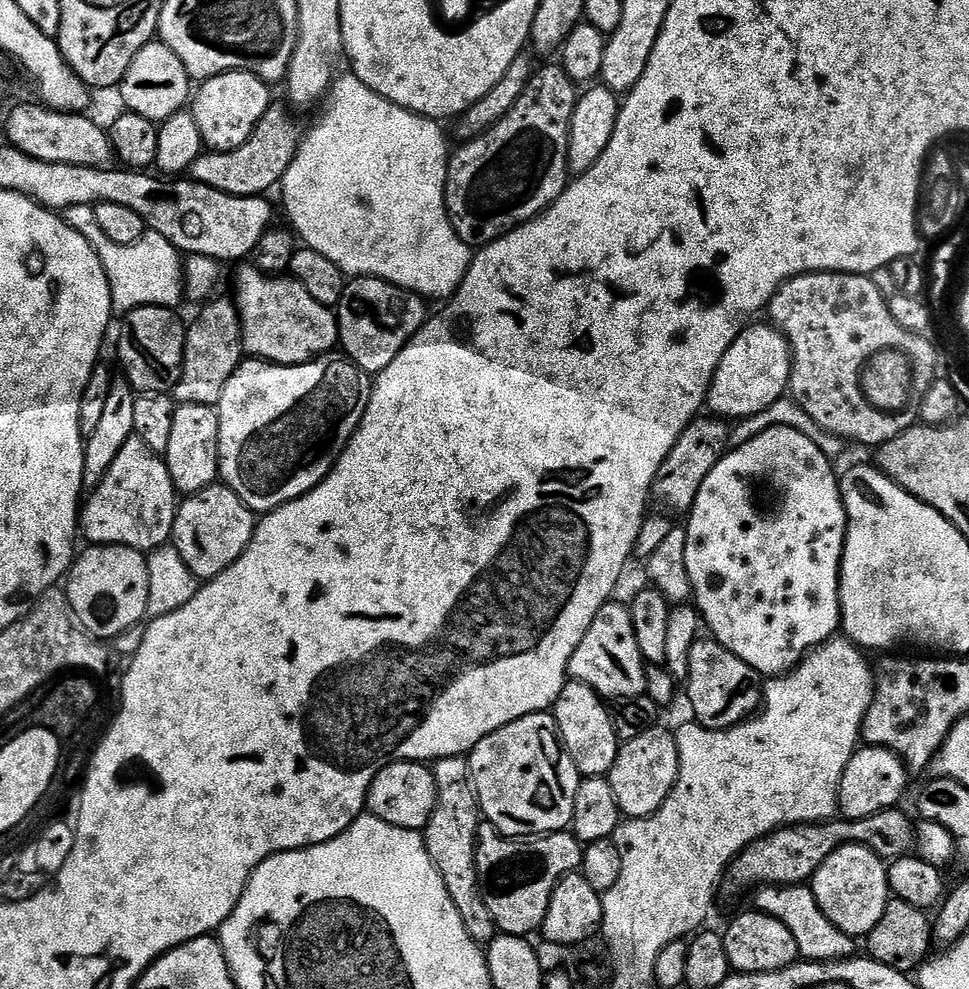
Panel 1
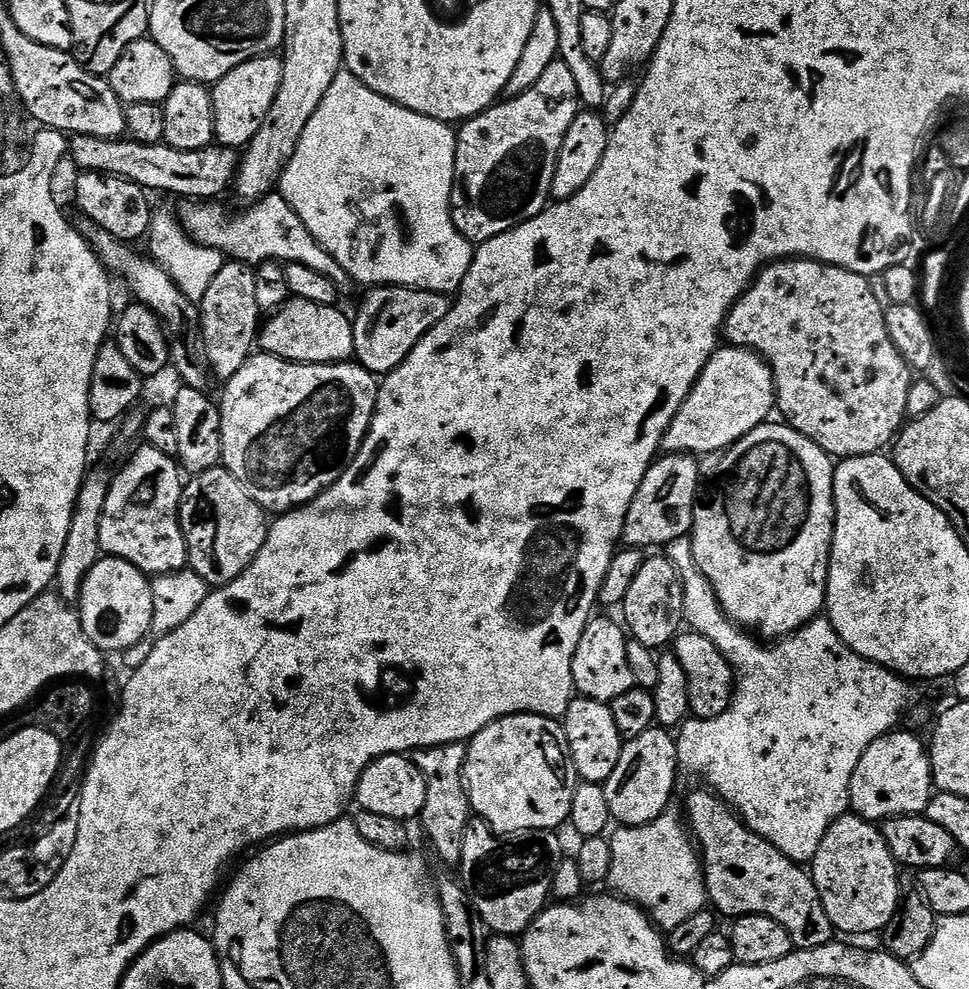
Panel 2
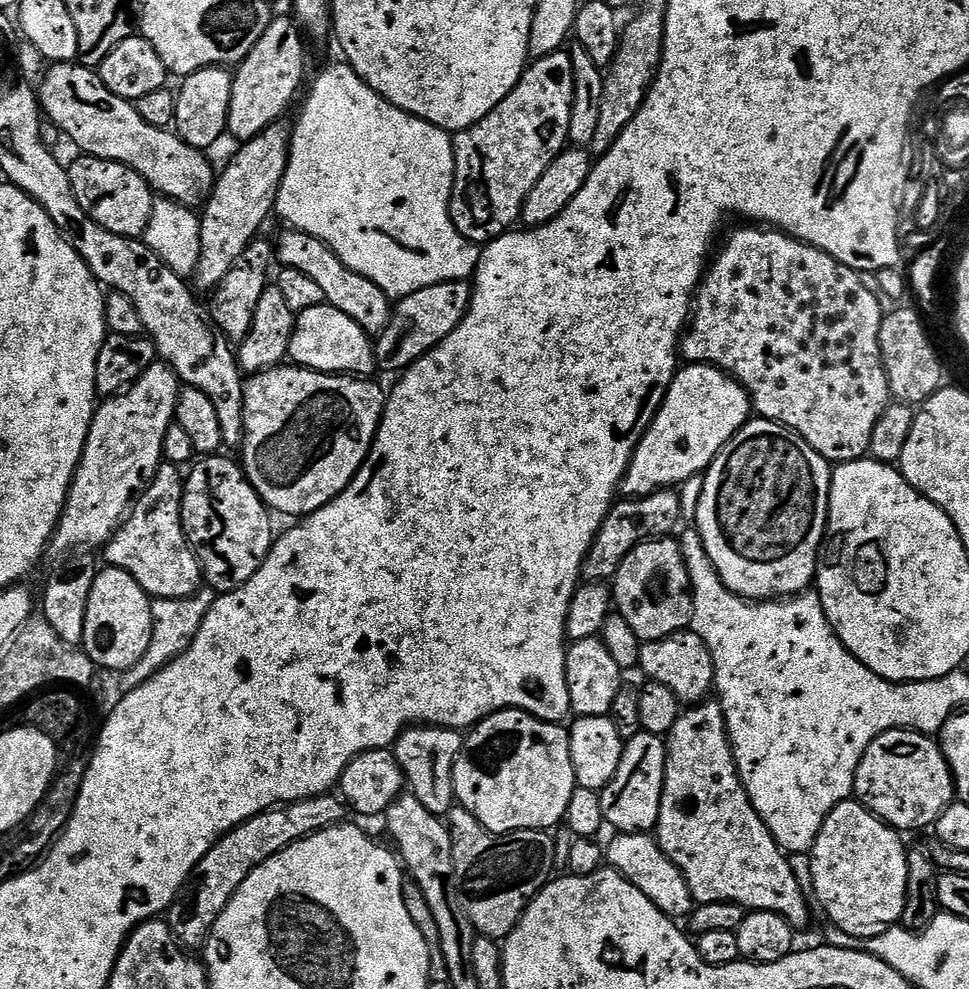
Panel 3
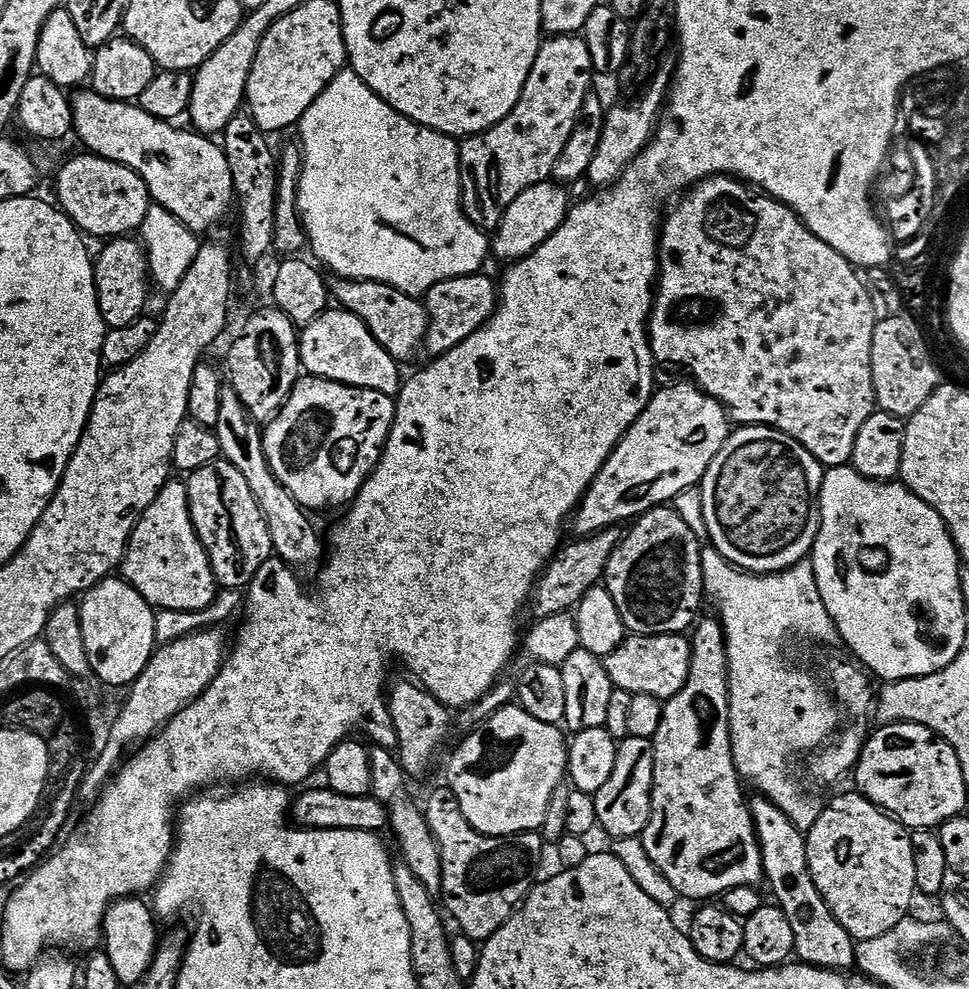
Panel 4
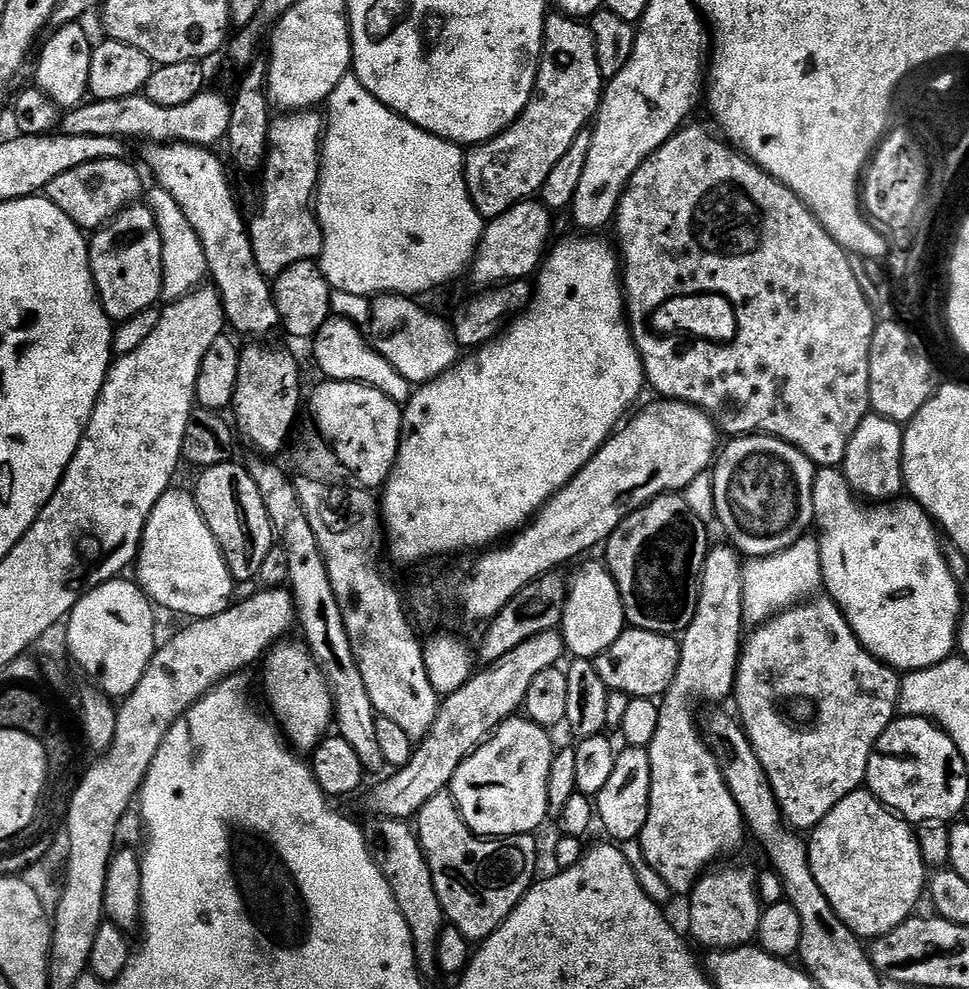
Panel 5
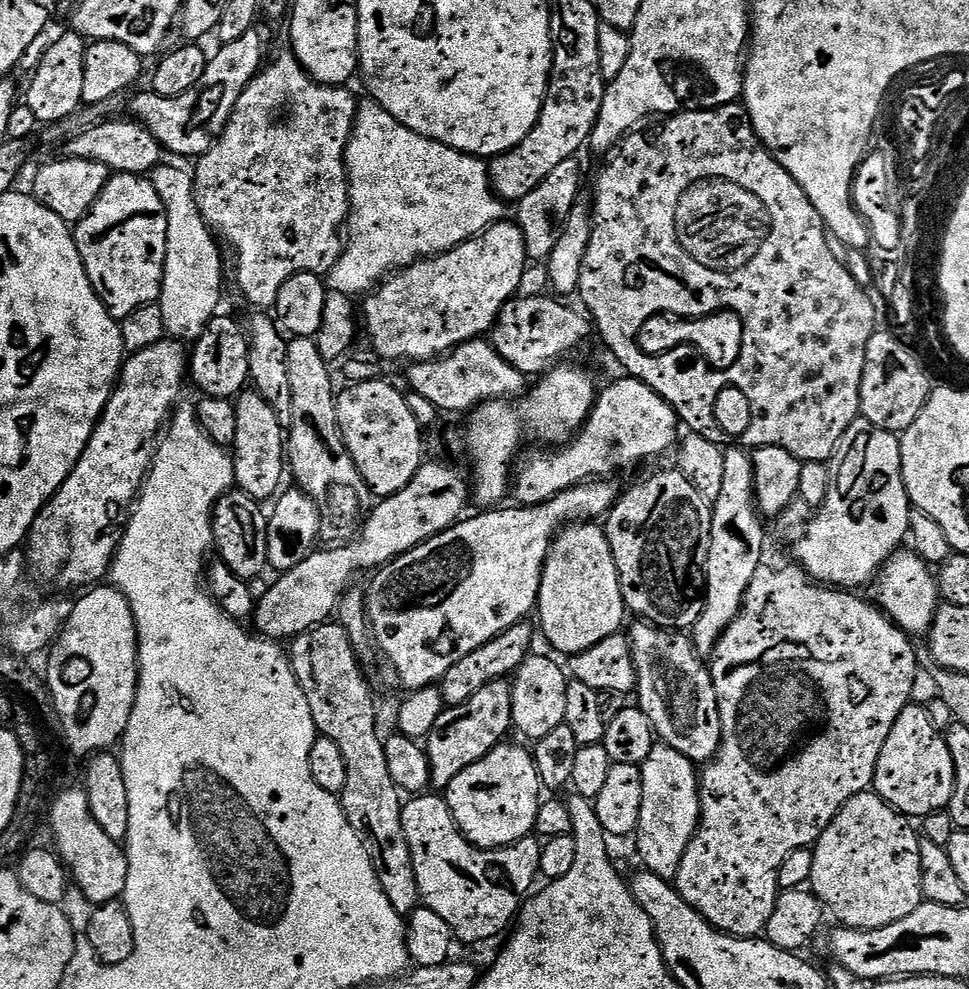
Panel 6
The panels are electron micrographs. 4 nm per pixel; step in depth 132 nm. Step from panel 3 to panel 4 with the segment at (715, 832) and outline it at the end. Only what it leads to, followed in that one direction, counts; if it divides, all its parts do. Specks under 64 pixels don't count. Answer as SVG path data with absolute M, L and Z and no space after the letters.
M705 618L697 623L691 637L691 668L687 684L674 699L663 705L664 716L652 740L652 817L642 837L646 854L650 854L654 866L670 878L670 886L674 886L677 897L704 900L700 902L711 901L708 900L711 896L723 897L724 893L738 886L759 885L765 879L760 838L752 821L749 801L744 801L745 785L732 757L732 731L728 725L729 658L724 629L719 619Z

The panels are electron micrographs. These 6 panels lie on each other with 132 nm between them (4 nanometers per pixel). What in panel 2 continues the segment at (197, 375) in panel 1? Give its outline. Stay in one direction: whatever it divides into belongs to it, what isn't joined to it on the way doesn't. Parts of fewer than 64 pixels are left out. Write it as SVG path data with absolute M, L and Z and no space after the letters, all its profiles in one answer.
M228 260L218 270L214 282L206 290L206 298L199 302L199 339L204 339L202 351L211 375L226 382L246 366L258 344L258 333L262 327L262 313L258 298L254 295L255 267L240 260Z

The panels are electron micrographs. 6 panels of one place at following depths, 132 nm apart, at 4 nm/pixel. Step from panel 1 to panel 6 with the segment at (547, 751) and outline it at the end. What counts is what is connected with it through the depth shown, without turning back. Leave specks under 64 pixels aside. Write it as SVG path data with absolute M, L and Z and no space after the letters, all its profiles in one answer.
M502 742L478 762L466 766L446 789L446 799L460 832L478 848L505 848L524 839L536 827L542 785L536 759L526 747Z

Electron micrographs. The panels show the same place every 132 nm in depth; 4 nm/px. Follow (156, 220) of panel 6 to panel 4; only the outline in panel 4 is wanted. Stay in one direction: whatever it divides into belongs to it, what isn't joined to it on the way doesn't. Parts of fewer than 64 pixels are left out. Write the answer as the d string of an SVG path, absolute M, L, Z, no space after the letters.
M112 238L105 244L108 245L101 250L100 256L98 252L94 260L98 306L108 328L130 326L130 322L145 315L147 309L144 307L148 304L148 288L150 289L148 262L140 253L142 244L139 239Z

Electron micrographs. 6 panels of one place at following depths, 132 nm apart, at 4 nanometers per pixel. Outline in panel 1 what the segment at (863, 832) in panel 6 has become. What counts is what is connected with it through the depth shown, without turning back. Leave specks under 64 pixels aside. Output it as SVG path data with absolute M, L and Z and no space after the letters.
M844 844L834 849L826 858L826 862L822 862L822 866L818 866L818 870L812 875L810 887L818 906L822 906L822 914L826 914L826 918L830 918L830 922L834 922L838 930L853 938L867 937L868 932L878 926L878 918L882 918L890 899L885 861L875 852L871 852L865 844Z

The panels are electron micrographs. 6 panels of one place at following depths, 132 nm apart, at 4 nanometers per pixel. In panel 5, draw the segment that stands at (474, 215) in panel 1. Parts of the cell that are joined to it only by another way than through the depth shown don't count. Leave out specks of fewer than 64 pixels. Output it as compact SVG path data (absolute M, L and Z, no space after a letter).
M559 10L549 11L544 17L544 52L540 56L540 72L536 76L536 90L531 102L508 129L484 144L475 145L464 161L468 193L480 215L485 218L501 216L521 200L535 197L546 178L550 178L550 170L554 170L562 154L570 150L570 142L574 142L578 133L589 127L600 108L601 95L602 77L598 70L591 27L583 19L565 16Z

